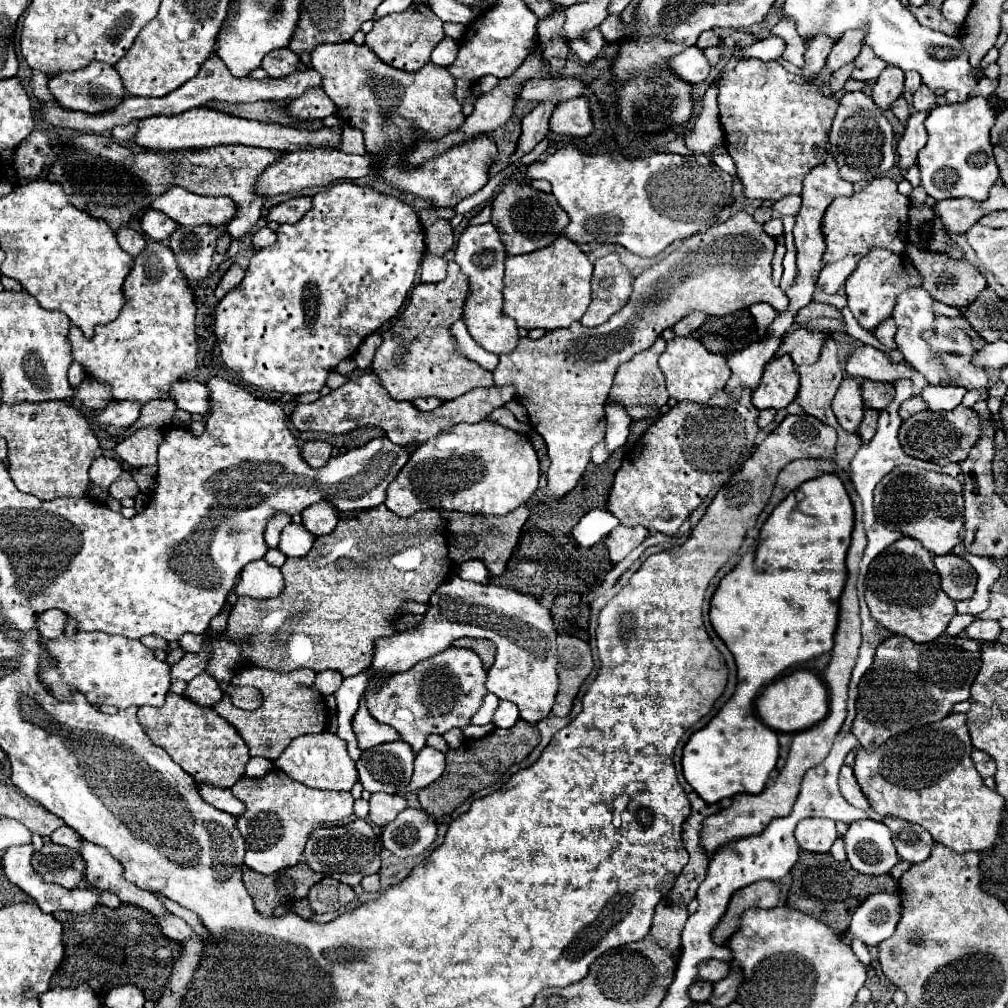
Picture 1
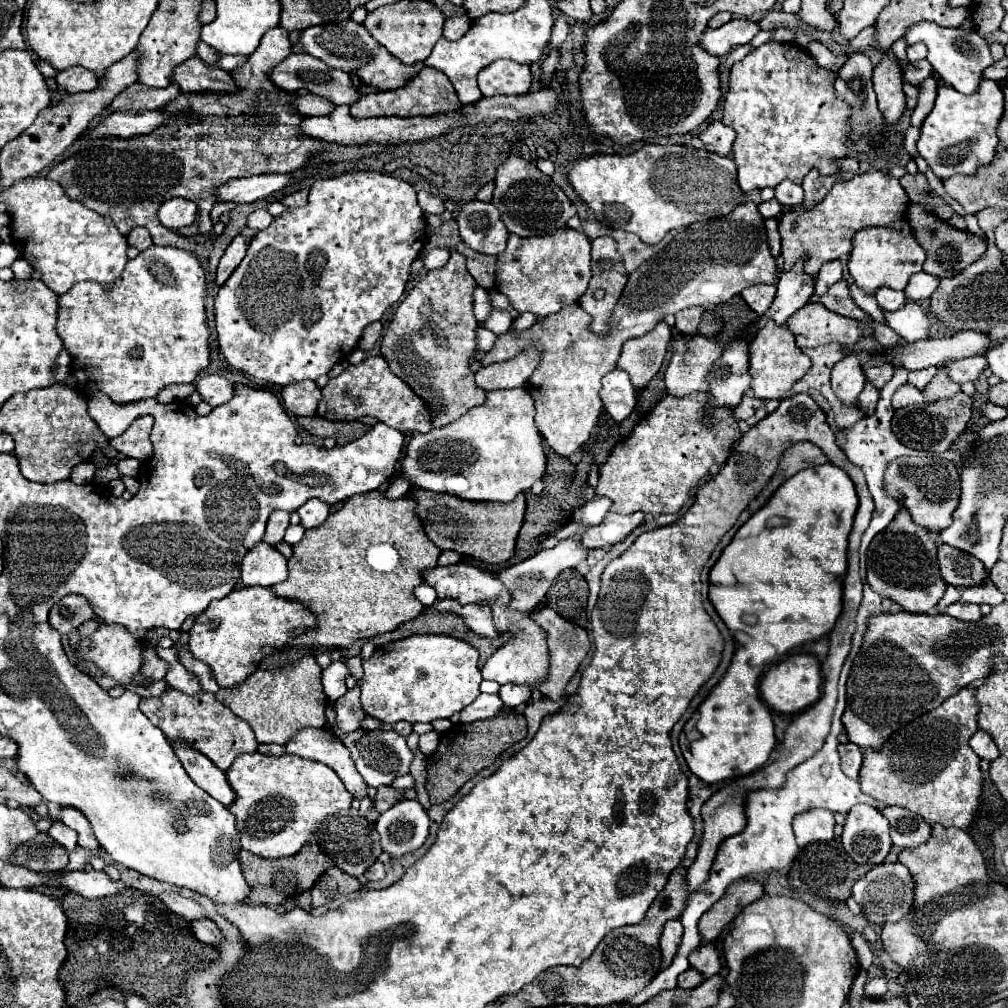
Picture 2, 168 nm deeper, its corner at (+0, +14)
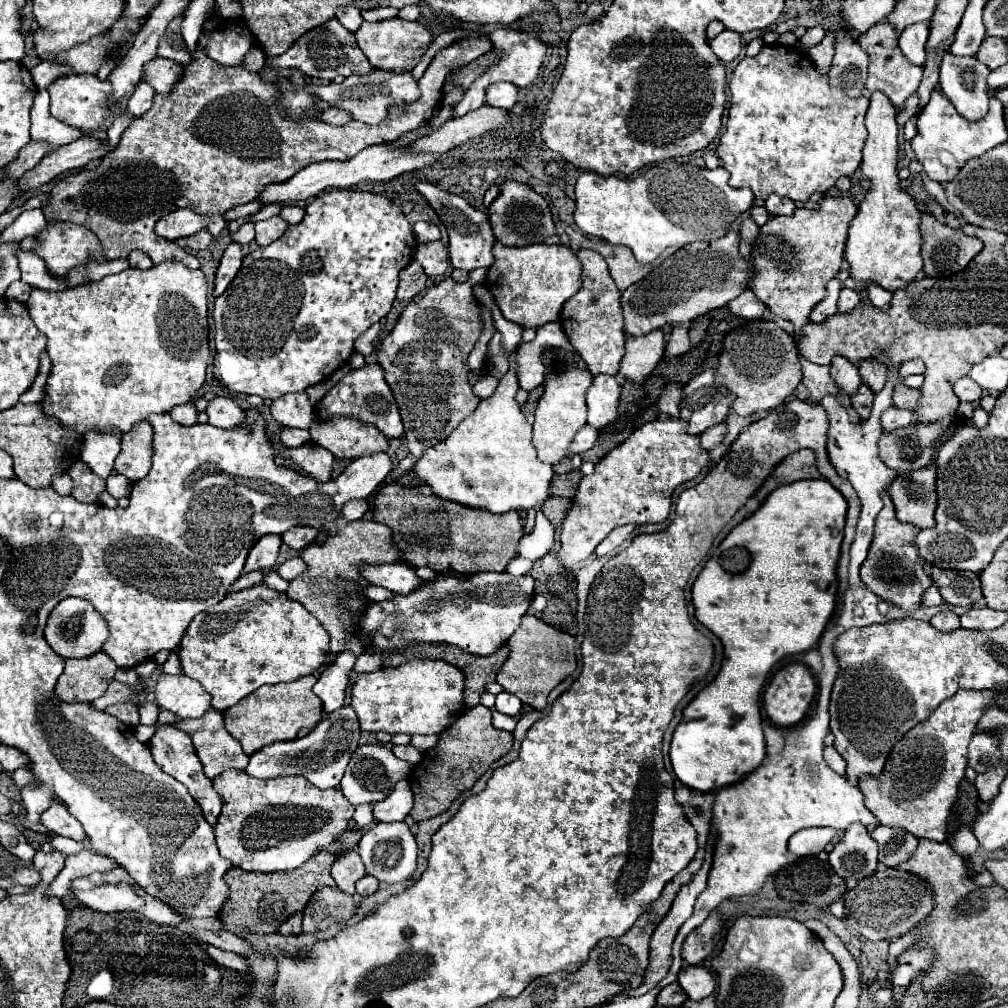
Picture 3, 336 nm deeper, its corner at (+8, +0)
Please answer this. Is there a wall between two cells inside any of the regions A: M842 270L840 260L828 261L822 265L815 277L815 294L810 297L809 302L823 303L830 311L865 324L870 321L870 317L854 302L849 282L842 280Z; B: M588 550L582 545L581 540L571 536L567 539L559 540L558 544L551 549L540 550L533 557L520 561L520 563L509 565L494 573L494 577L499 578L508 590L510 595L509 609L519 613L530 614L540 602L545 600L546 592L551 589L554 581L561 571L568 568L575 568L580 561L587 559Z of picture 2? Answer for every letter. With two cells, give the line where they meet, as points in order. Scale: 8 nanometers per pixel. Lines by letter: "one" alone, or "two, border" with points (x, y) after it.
A: two, border (841, 280), (832, 284), (822, 295), (815, 294)
B: one

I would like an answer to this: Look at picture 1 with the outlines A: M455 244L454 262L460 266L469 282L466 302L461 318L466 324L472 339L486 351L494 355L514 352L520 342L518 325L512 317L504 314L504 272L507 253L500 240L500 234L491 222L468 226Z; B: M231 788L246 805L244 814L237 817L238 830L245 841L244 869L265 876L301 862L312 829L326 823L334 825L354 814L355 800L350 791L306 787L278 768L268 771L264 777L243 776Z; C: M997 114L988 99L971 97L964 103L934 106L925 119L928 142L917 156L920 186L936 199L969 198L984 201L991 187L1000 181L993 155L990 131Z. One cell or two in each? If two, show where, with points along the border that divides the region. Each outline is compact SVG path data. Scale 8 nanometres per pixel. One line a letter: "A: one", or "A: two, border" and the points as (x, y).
A: one
B: one
C: one

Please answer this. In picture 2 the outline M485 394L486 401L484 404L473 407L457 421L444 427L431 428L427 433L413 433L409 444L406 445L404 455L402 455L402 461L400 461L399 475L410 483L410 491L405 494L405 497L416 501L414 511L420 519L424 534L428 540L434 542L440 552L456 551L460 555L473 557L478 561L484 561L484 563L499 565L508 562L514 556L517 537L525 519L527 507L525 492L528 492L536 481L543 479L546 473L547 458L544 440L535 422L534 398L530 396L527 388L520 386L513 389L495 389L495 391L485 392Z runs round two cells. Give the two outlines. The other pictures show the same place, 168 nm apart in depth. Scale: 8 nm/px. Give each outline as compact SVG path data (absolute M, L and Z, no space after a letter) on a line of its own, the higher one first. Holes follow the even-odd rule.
M525 386L485 392L484 404L460 419L411 436L399 475L411 486L461 497L462 500L510 503L546 473L544 440L535 422L534 398Z
M410 486L409 490L405 497L416 501L414 511L420 519L424 534L440 552L456 551L460 555L496 565L508 562L514 556L517 537L525 519L525 494L518 494L510 503L500 503L462 500L461 497L416 486Z

